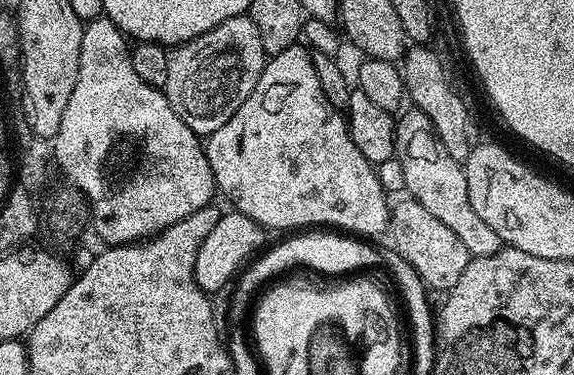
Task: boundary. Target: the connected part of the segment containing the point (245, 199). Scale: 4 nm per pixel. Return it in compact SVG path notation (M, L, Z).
M302 47L286 48L281 50L281 54L270 57L267 63L263 65L261 78L257 78L257 86L253 86L253 94L249 94L249 98L245 98L245 102L241 102L237 114L233 114L233 118L229 118L229 122L225 122L225 126L213 130L210 136L206 137L205 151L209 166L213 170L215 187L222 195L224 192L235 203L232 204L234 211L253 218L265 230L271 230L271 228L307 230L312 226L326 226L328 229L342 230L344 233L354 234L359 238L375 238L371 236L379 236L382 232L384 235L389 228L391 208L389 203L387 204L388 193L383 191L381 182L378 180L376 165L369 163L365 154L361 154L361 150L357 150L357 146L353 146L353 138L347 129L344 113L340 109L334 108L329 102L329 98L325 98L325 90L321 90L317 70L311 61L311 52L306 47L303 47L304 49Z

